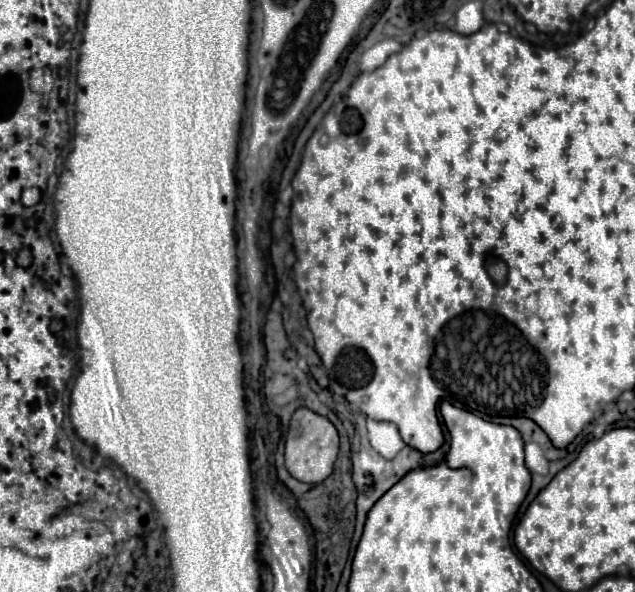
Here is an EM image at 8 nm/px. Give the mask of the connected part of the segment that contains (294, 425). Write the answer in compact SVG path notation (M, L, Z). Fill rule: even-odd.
M300 407L290 421L288 437L286 437L286 469L292 477L304 483L322 483L334 467L338 455L338 431L336 427L322 415Z

